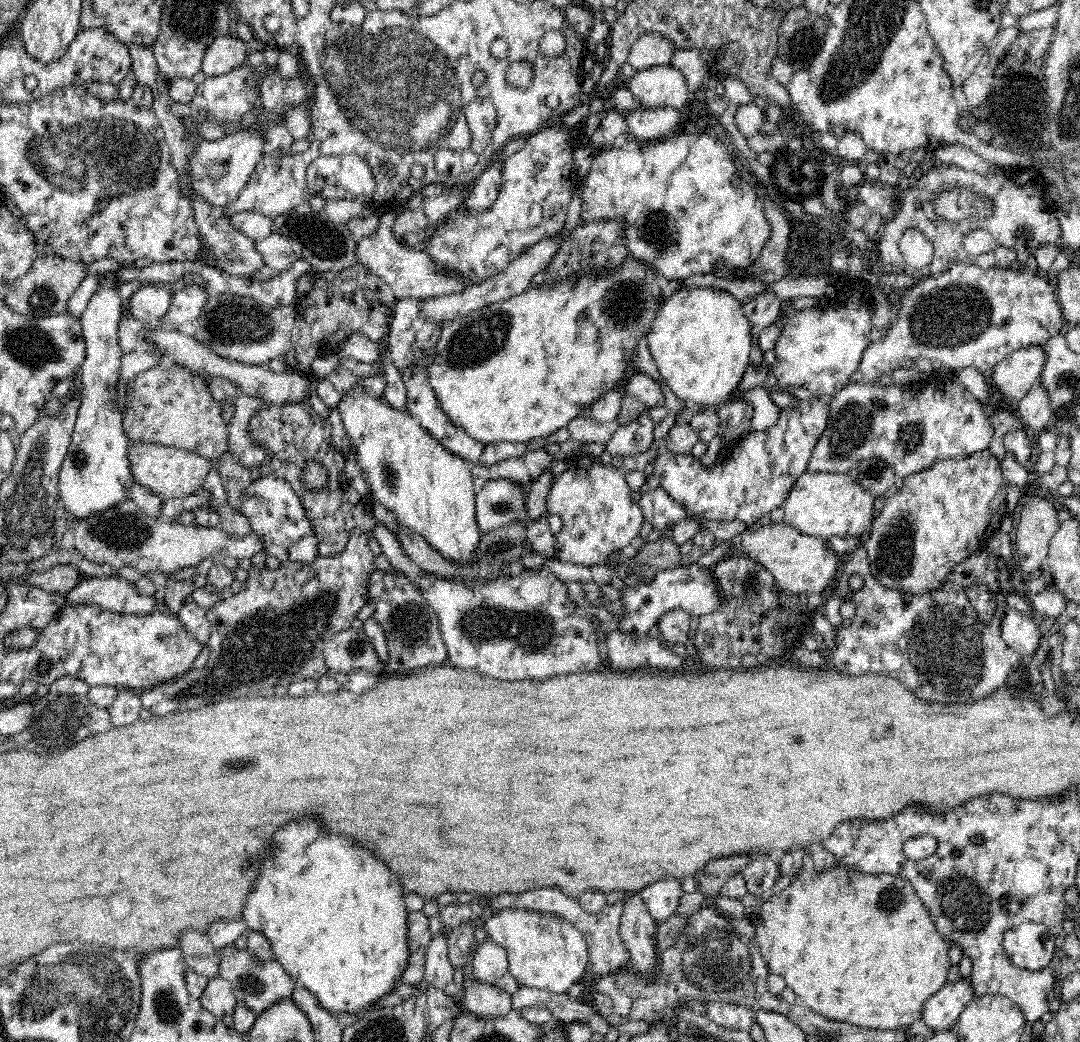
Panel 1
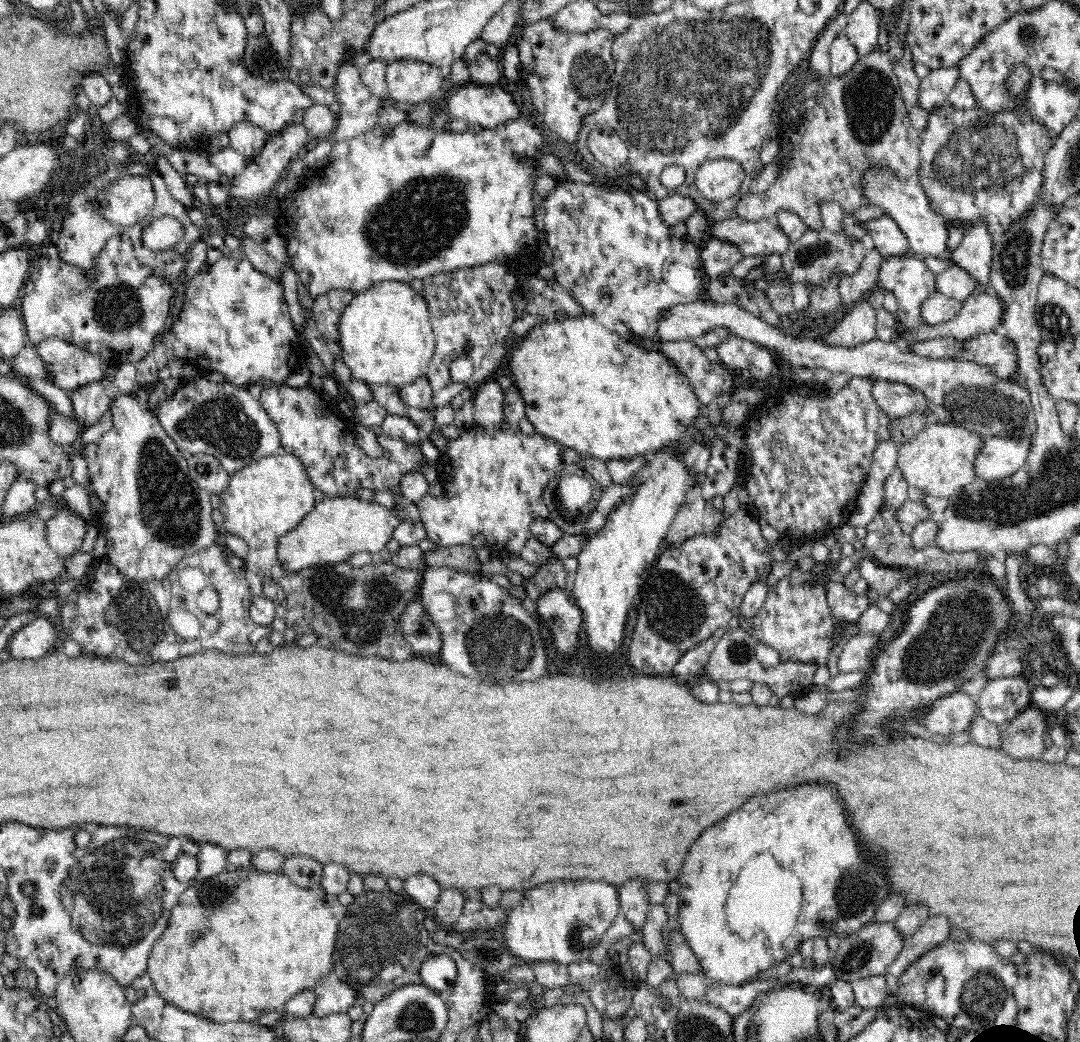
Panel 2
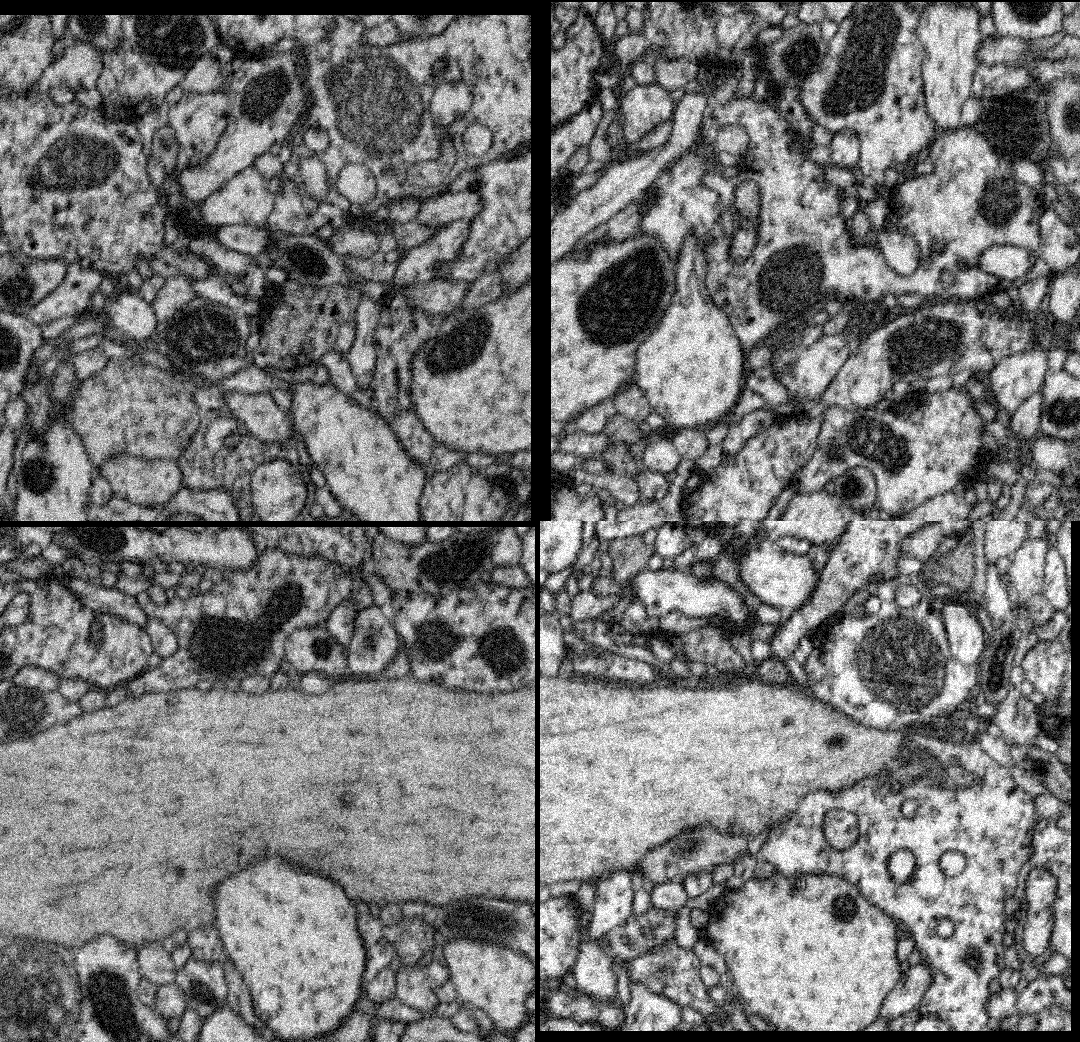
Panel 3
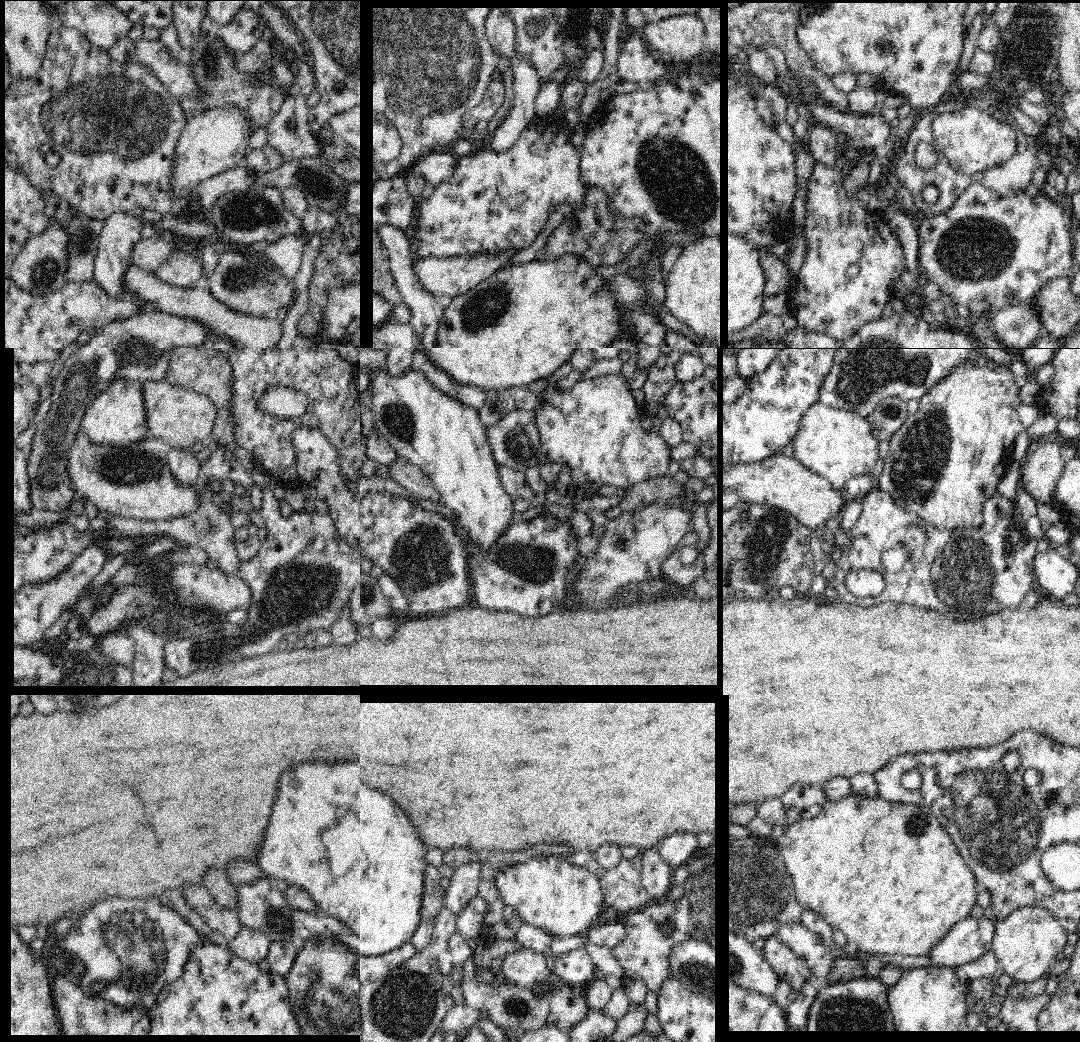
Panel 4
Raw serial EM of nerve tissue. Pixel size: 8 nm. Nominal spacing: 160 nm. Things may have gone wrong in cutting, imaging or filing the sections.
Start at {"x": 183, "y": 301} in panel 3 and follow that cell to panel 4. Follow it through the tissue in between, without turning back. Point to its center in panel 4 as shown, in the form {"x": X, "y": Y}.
{"x": 182, "y": 270}

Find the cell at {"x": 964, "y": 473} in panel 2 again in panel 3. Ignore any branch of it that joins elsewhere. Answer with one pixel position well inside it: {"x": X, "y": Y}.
{"x": 145, "y": 482}

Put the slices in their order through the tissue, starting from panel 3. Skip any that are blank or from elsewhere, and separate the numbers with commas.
3, 1, 4, 2

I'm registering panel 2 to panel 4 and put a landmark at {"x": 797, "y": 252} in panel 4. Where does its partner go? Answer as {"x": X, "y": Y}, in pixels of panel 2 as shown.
{"x": 298, "y": 308}

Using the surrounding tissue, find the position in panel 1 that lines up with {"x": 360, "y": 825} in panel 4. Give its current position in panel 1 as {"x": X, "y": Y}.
{"x": 340, "y": 863}

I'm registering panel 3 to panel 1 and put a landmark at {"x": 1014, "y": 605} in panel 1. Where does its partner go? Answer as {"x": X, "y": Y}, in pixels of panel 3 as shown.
{"x": 969, "y": 616}

